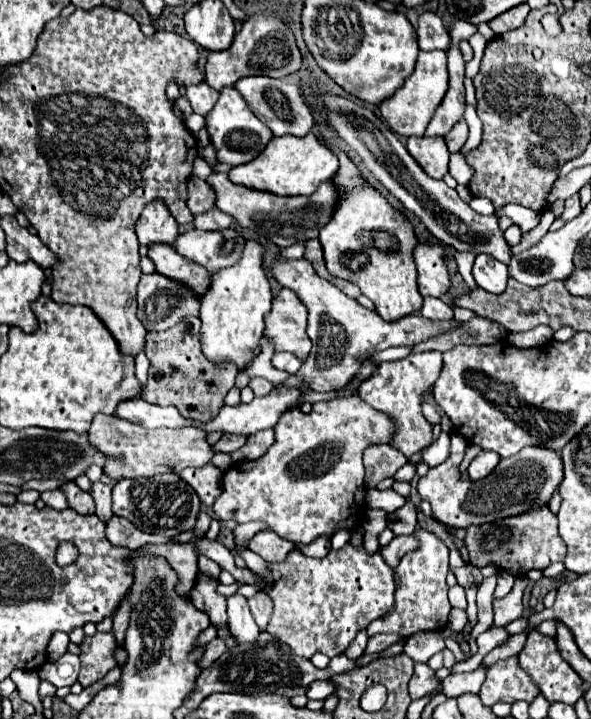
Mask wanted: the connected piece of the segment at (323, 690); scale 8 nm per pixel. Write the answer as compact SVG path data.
M315 681L315 685L311 685L311 699L325 701L333 693L333 689L335 687L329 681Z

